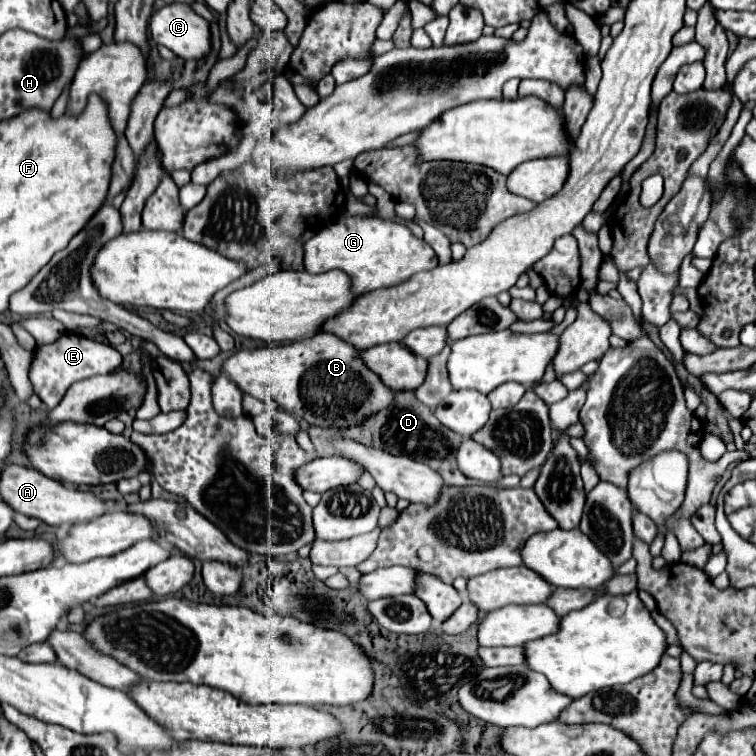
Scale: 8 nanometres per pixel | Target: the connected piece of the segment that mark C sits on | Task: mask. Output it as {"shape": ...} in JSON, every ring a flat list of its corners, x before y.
{"shape":[[168,3,162,9,158,9,150,19,150,31,152,39,158,45,166,45,180,59,202,59,212,49,210,23,204,17,200,17,188,3]]}

